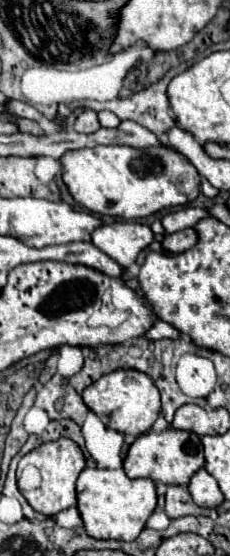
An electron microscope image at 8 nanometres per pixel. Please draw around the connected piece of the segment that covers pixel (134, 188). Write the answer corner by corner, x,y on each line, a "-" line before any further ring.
95,146
65,152
61,158
63,182
71,196
101,216
123,220
145,218
165,208
185,206
201,192
201,176
195,166
171,146

